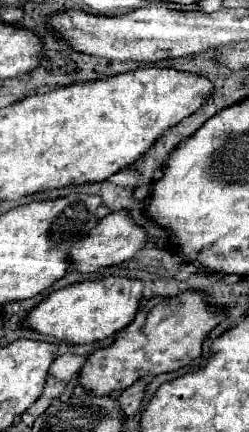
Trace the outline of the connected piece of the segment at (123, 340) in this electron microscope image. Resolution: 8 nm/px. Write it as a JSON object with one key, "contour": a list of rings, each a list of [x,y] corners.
{"contour":[[[186,290],[176,298],[158,300],[148,310],[140,310],[136,318],[116,334],[116,340],[90,354],[80,368],[78,384],[94,396],[108,396],[122,392],[144,376],[156,376],[178,370],[202,352],[206,334],[224,320],[224,314],[206,304],[206,296]]]}

